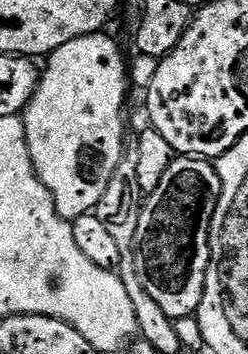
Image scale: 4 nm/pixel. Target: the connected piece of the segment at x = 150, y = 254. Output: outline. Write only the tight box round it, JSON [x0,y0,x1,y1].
[131,156,223,321]

